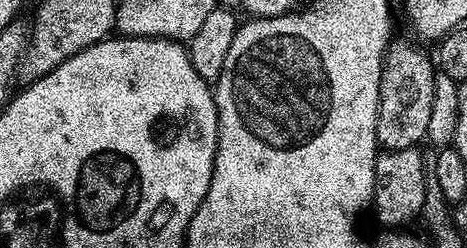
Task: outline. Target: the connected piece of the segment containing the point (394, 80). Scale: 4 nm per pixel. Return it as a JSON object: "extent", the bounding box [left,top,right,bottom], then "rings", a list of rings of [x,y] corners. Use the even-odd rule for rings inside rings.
{"extent":[375,44,437,151],"rings":[[[392,44],[388,48],[387,55],[383,59],[383,74],[379,84],[379,114],[377,115],[377,127],[375,128],[376,142],[384,150],[398,151],[401,149],[414,149],[427,135],[429,115],[432,114],[434,83],[437,76],[436,66],[430,52],[418,49],[415,45]]]}

